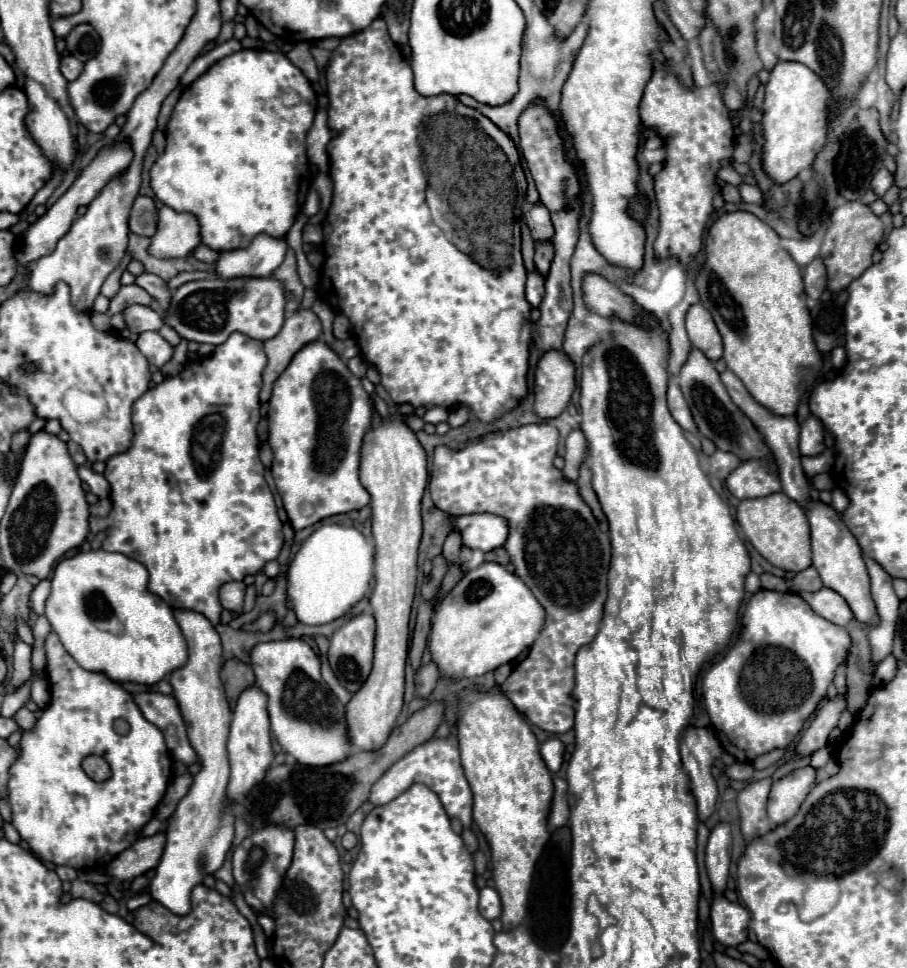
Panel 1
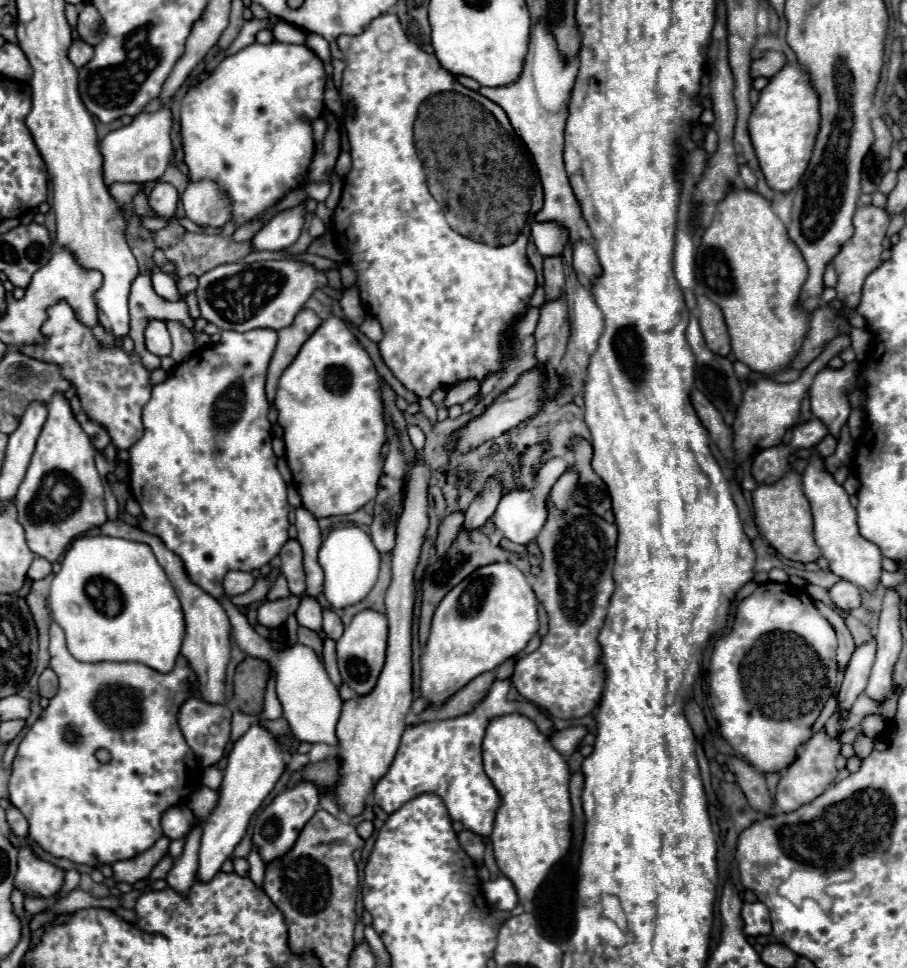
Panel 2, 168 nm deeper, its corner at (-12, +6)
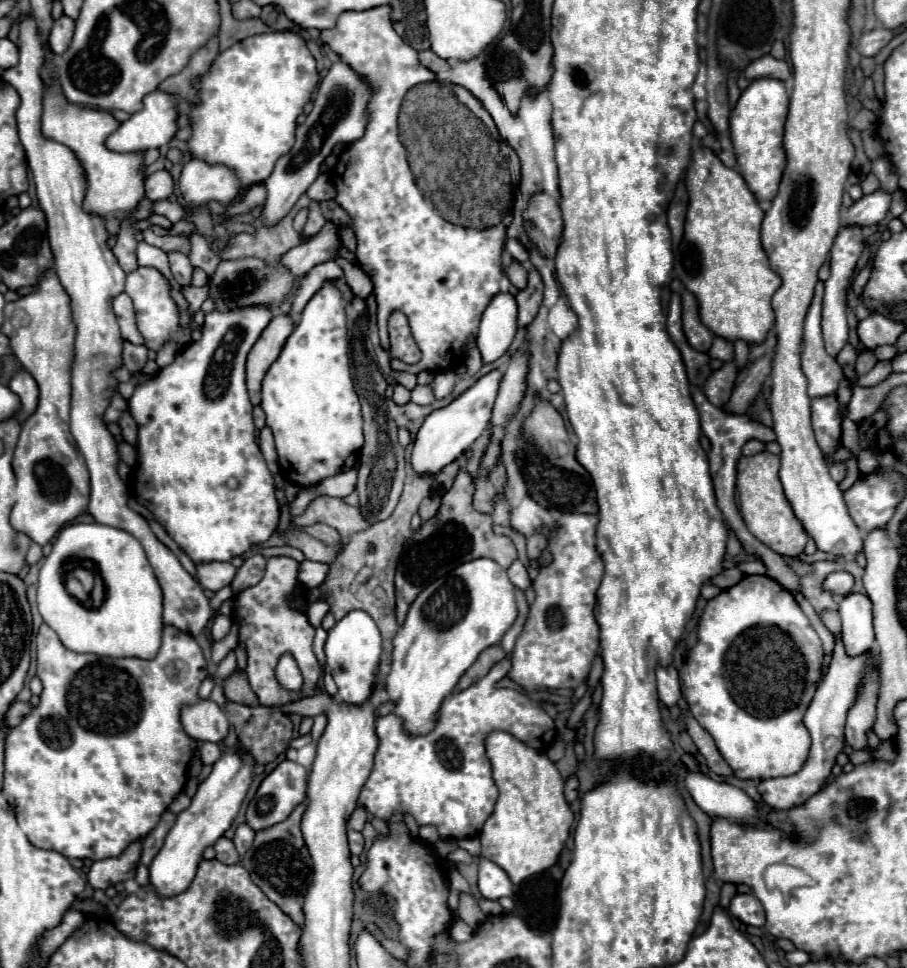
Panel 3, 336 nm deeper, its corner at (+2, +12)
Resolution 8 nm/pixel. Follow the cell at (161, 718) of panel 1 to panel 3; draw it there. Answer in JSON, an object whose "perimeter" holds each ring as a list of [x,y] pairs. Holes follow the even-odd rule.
{"perimeter":[[[212,700],[186,706],[182,710],[182,726],[194,740],[202,742],[222,742],[230,728],[224,712]]]}

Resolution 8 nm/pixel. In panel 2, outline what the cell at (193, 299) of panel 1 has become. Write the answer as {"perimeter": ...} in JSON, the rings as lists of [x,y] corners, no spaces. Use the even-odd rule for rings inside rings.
{"perimeter":[[[266,260],[254,264],[222,264],[198,278],[196,300],[200,316],[220,330],[246,332],[254,328],[282,330],[292,324],[312,292],[326,284],[326,276],[294,260]]]}

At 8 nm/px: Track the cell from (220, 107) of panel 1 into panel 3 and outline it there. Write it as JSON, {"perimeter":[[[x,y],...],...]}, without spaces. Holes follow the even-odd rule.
{"perimeter":[[[268,32],[236,42],[218,54],[210,72],[196,82],[200,102],[190,106],[192,156],[234,168],[242,188],[266,180],[278,156],[292,148],[296,118],[318,80],[316,60],[298,32]]]}

